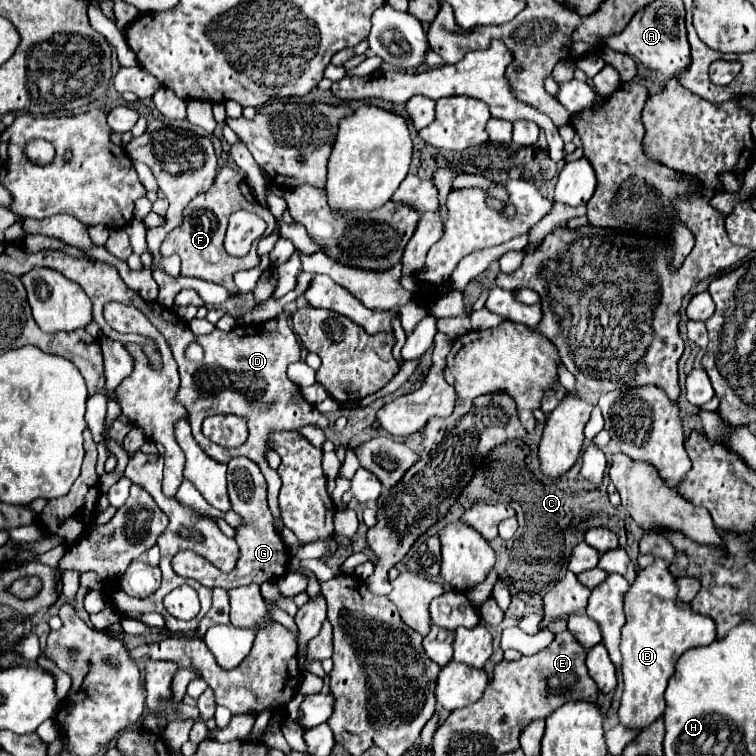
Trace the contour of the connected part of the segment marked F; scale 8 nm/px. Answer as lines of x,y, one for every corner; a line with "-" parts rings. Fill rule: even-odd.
224,165
224,167
218,169
212,187
208,191
200,193
198,197
194,197
188,203
188,207
182,211
182,223
166,235
160,253
178,253
180,259
182,259
182,275
214,281
218,285
224,285
232,295
240,295
240,291
236,289
236,285
232,281
232,275
236,271
240,271
240,269
256,267
260,263
260,259
256,255
256,247
252,247
250,253
244,259
234,259
224,249
224,235
226,235
226,227
228,227
228,217
230,217
230,213
234,213
238,209
256,213
268,223
264,237
274,231
272,213
258,205
258,201
254,199
252,191
248,189
246,177
240,171
232,169
230,165

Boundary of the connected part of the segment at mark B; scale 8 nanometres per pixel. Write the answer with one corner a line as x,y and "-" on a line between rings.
654,559
652,565
638,571
634,583
624,595
624,611
626,625
622,627
620,643
624,657
624,695
618,717
622,725
640,731
664,713
664,691
678,657
692,647
710,645
716,639
716,625
710,617
694,613
690,607
682,607
676,577
668,571
668,563
664,559

